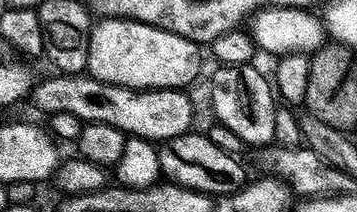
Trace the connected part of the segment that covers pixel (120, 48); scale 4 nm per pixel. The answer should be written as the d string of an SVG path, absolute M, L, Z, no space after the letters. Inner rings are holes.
M106 19L92 29L87 70L93 79L135 91L184 91L199 77L202 47L186 37L129 19Z

